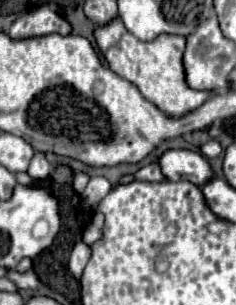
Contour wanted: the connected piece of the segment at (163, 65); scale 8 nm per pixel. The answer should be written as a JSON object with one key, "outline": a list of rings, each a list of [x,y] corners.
{"outline":[[[114,19],[108,25],[100,25],[94,31],[96,43],[108,61],[110,69],[122,79],[130,81],[144,99],[154,103],[168,117],[184,117],[186,113],[198,109],[202,103],[210,99],[214,91],[196,91],[186,85],[186,73],[182,65],[182,53],[186,47],[186,39],[178,35],[160,35],[150,43],[136,39],[120,19]]]}

